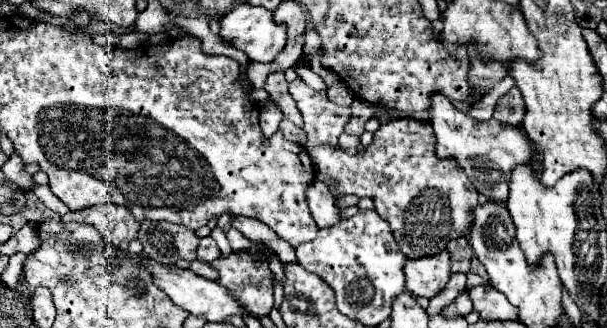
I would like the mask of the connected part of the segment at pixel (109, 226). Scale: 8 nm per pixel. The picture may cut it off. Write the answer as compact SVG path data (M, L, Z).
M103 204L103 206L91 206L85 210L69 212L69 220L85 222L95 226L109 244L113 246L125 246L129 240L137 238L139 222L133 220L133 214L129 214L129 208L121 208L117 204Z

